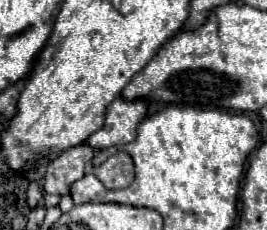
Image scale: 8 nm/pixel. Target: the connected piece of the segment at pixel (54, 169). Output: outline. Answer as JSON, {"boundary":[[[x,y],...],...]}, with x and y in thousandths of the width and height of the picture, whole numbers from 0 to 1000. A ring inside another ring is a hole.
{"boundary":[[[330,626],[277,635],[247,661],[232,661],[210,696],[180,713],[172,774],[165,774],[165,826],[172,843],[210,843],[210,852],[247,852],[262,835],[262,809],[300,783],[322,748],[345,748],[345,687],[352,687],[352,643]]]}

